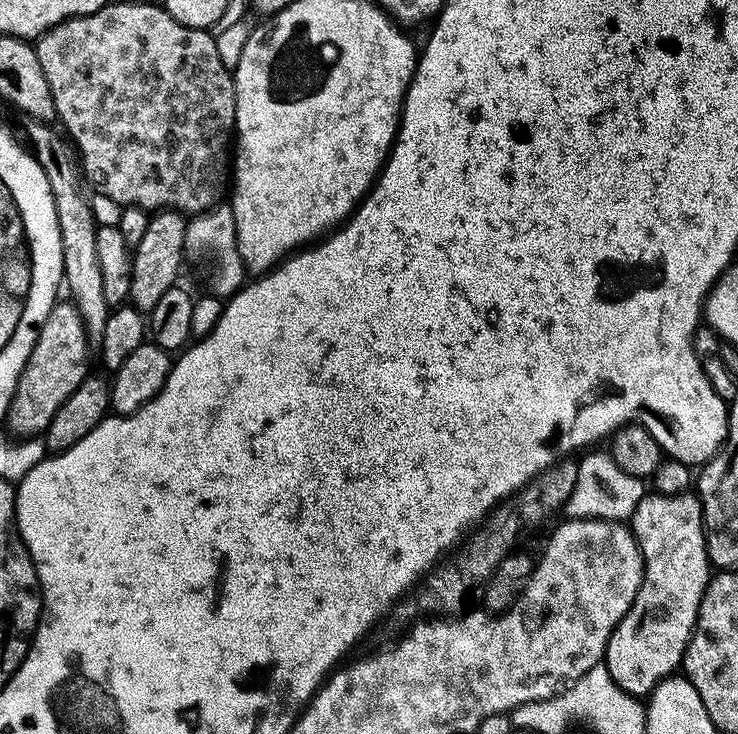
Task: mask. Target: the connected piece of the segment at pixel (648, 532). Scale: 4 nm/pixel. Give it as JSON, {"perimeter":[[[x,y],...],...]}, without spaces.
{"perimeter":[[[648,494],[630,519],[630,527],[644,555],[644,581],[630,614],[612,633],[606,663],[610,678],[623,692],[648,698],[660,683],[681,671],[714,565],[708,556],[699,495]]]}

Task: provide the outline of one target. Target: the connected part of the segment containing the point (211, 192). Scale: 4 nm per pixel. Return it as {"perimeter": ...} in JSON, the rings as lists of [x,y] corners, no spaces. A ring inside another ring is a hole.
{"perimeter":[[[116,2],[109,3],[108,7],[93,16],[67,20],[65,24],[58,25],[35,41],[38,62],[42,62],[46,82],[50,82],[50,94],[54,94],[54,106],[59,123],[64,123],[63,131],[70,137],[79,159],[84,159],[82,172],[87,183],[89,180],[97,188],[95,191],[99,195],[113,199],[125,209],[139,208],[143,204],[148,210],[171,210],[186,216],[203,215],[221,207],[223,200],[220,199],[223,196],[225,199],[230,188],[230,153],[234,148],[236,131],[236,78],[233,69],[224,65],[224,56],[216,43],[218,43],[217,37],[211,31],[194,30],[190,26],[182,26],[182,22],[174,22],[174,18],[170,18],[170,14],[165,12],[159,3],[116,4]]]}

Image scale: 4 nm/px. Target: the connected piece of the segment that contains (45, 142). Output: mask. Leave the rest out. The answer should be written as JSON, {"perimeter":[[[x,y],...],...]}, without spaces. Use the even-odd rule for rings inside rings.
{"perimeter":[[[27,119],[25,125],[26,132],[30,135],[33,144],[31,147],[35,158],[42,166],[47,181],[50,182],[51,193],[54,194],[55,208],[58,210],[59,229],[62,230],[65,285],[67,291],[68,288],[72,291],[71,303],[75,304],[76,309],[82,314],[89,341],[99,342],[102,334],[106,334],[106,322],[110,315],[110,309],[106,302],[106,290],[102,287],[101,268],[98,266],[98,225],[91,203],[88,198],[84,198],[80,188],[82,178],[79,167],[71,147],[59,131],[57,131],[58,133],[54,132],[50,129],[52,127],[43,121]]]}

